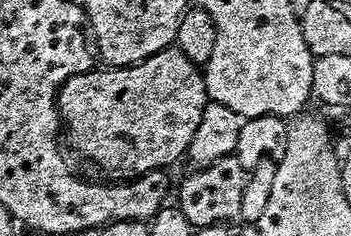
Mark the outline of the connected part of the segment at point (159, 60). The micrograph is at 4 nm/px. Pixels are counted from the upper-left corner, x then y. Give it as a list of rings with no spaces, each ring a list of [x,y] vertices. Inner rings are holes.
[[[175,45],[163,48],[159,53],[155,53],[151,57],[147,57],[143,62],[131,67],[109,67],[100,71],[94,69],[92,71],[84,71],[83,74],[72,76],[66,83],[61,84],[59,88],[59,98],[56,100],[57,109],[60,112],[60,122],[64,124],[63,131],[69,134],[69,143],[82,155],[85,159],[90,159],[97,167],[102,167],[105,171],[114,171],[117,175],[125,175],[121,177],[140,177],[148,175],[151,171],[159,171],[169,169],[169,166],[176,161],[177,158],[184,156],[191,145],[191,137],[195,137],[195,129],[199,129],[199,121],[203,117],[203,109],[207,102],[205,94],[205,77],[202,68],[198,64],[193,63],[187,57],[183,57],[183,53]]]

